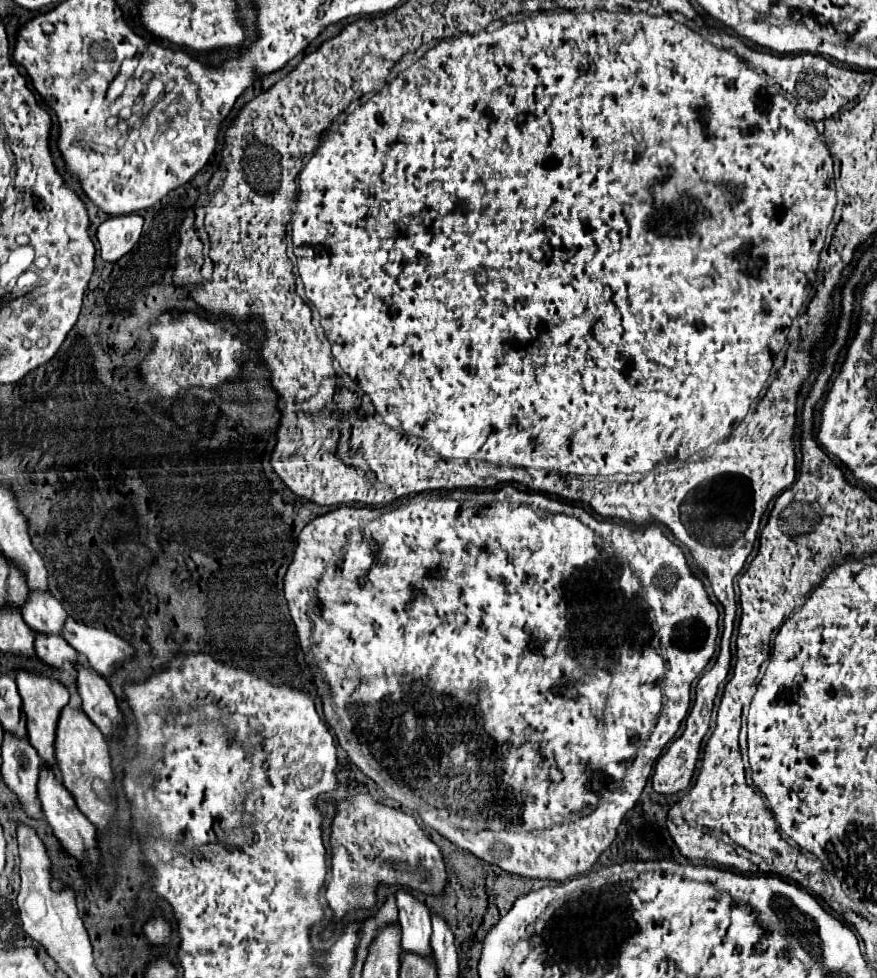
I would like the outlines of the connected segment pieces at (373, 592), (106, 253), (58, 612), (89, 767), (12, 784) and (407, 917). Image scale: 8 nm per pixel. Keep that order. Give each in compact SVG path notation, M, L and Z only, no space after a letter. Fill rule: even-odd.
M515 491L515 499L493 501L493 503L487 503L487 505L473 503L471 499L453 499L451 495L441 495L441 493L415 495L415 497L409 497L409 499L399 501L399 505L401 505L401 507L397 507L397 509L393 509L393 511L387 511L387 513L383 513L383 515L381 515L381 509L339 507L339 509L335 509L335 511L323 515L323 517L313 519L313 521L311 521L309 525L305 525L305 529L299 533L297 549L295 549L293 561L291 561L289 569L287 569L287 575L285 575L285 599L287 599L287 603L289 603L291 619L293 619L295 627L297 627L297 635L299 635L301 649L303 649L303 653L305 653L305 659L311 663L311 661L313 661L313 655L315 655L315 661L319 663L319 665L315 665L315 667L317 667L317 675L325 681L325 687L327 687L325 697L323 697L323 713L325 713L325 719L327 719L327 723L331 725L331 729L333 729L333 733L335 733L339 745L347 751L349 759L351 759L369 779L373 779L391 799L395 799L395 801L399 801L401 805L405 805L405 807L409 807L409 809L417 811L419 817L423 819L423 823L425 823L427 827L435 829L439 835L447 837L447 839L449 839L451 843L455 843L457 847L461 847L461 849L473 853L475 857L479 857L479 859L483 859L483 861L487 861L487 863L491 863L491 865L499 865L501 869L505 869L507 873L513 873L513 875L521 875L521 877L529 877L529 879L551 879L551 881L567 881L567 879L571 879L571 877L577 877L577 875L589 871L589 869L593 867L593 863L597 861L597 857L613 843L613 839L615 839L615 835L617 835L617 827L621 825L625 813L637 803L637 799L639 799L639 795L641 795L641 791L643 791L643 787L645 787L645 783L647 783L647 777L651 775L651 771L653 771L653 767L655 767L655 763L657 763L657 759L659 759L663 747L675 737L675 733L677 733L681 721L685 719L685 715L687 715L687 711L689 711L689 687L691 687L693 679L695 679L695 677L703 671L703 667L709 663L709 659L711 659L711 655L713 655L713 651L715 651L717 619L719 619L717 607L709 601L707 591L703 589L703 583L701 583L701 581L691 573L691 569L687 567L687 559L685 559L683 551L663 535L663 531L661 531L659 525L647 525L647 527L638 528L637 526L623 522L598 521L595 517L591 517L589 513L587 513L587 521L585 521L585 519L577 519L579 513L583 511L581 507L563 503L563 501L559 501L559 499L551 499L551 497L547 497L547 495L521 493L521 491ZM343 547L345 547L345 557L341 557L341 561L337 561L337 565L329 565L329 561L331 561L333 557L337 557L337 553L341 553ZM623 579L629 579L629 593L627 593L627 585L623 583ZM659 639L661 639L661 649L663 649L665 665L669 665L669 669L665 669L665 665L663 665L663 657L661 657L661 649L659 649ZM601 665L611 665L611 673L607 673L607 675L611 675L611 677L607 677L607 681L601 681ZM569 671L571 671L571 675L575 677L575 681L579 681L579 689L573 689L573 717L579 717L579 719L583 717L583 719L585 719L585 725L581 725L581 721L577 721L577 727L581 727L581 735L579 735L579 737L581 737L581 739L579 739L581 753L579 753L579 747L573 749L573 743L571 743L571 741L575 741L573 721L569 721L569 705L563 705L563 703L565 703L565 673L569 673ZM479 717L483 719L483 725L485 725L485 727L495 727L495 733L485 731ZM503 765L509 767L507 773L503 771Z
M137 213L111 217L97 227L97 241L101 249L101 257L109 263L115 263L125 253L129 253L141 237L143 217Z
M39 589L29 591L29 597L21 607L21 615L29 629L39 633L51 633L51 635L61 635L61 627L67 617L65 609L53 597L53 593Z
M65 705L59 721L57 721L57 737L55 737L55 765L57 771L61 773L63 785L69 789L69 793L75 797L77 807L89 817L89 821L99 829L107 829L113 817L115 807L107 805L97 797L93 791L93 781L101 779L105 783L113 781L113 769L111 769L111 759L109 759L109 749L105 745L103 733L93 725L93 721L81 711L71 705Z
M5 733L3 737L3 765L1 775L7 787L19 797L23 803L23 809L35 817L41 819L41 805L37 799L37 777L39 777L39 765L41 757L29 745L29 737L13 737L11 733Z
M397 891L397 909L399 909L399 925L401 925L401 947L413 953L429 953L429 937L431 937L431 919L429 909L413 897L409 891Z

